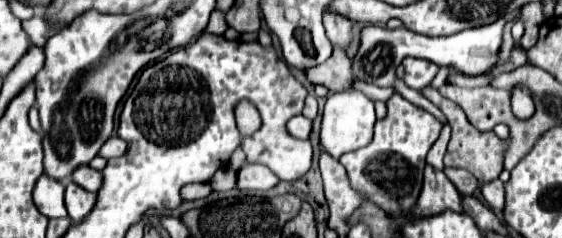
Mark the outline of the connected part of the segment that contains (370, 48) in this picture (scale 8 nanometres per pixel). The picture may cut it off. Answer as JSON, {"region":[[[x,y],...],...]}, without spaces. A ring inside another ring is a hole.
{"region":[[[497,20],[489,26],[477,26],[477,28],[453,34],[453,36],[431,38],[425,34],[411,32],[405,26],[401,26],[397,30],[389,30],[385,26],[371,24],[361,30],[361,44],[359,44],[359,50],[353,58],[353,76],[363,82],[381,86],[381,88],[393,88],[401,96],[403,96],[405,86],[403,86],[403,80],[397,78],[395,70],[405,56],[425,58],[425,60],[437,62],[439,66],[451,64],[461,74],[477,76],[477,74],[487,72],[493,66],[493,62],[497,58],[497,46],[501,46],[501,30],[503,30],[503,20]]]}

